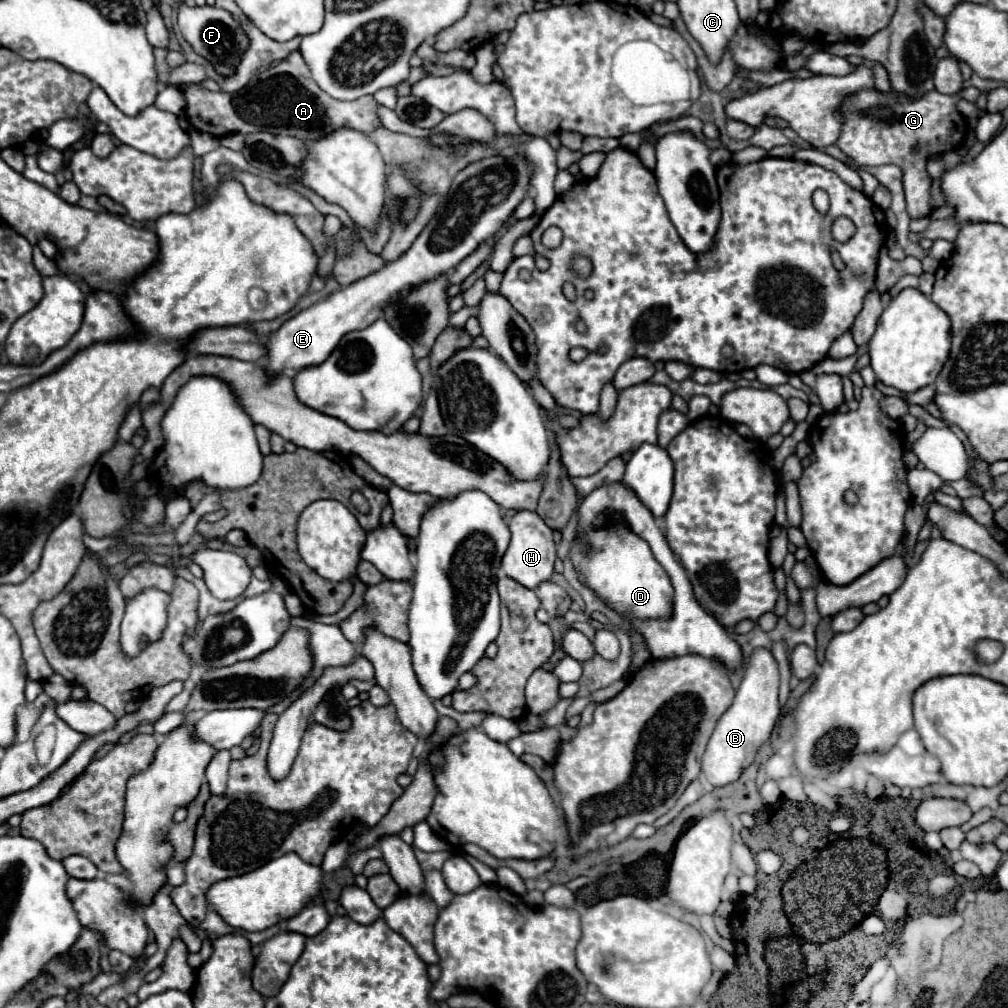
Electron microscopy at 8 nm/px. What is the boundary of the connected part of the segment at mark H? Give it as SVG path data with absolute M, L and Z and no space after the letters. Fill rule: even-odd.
M517 511L509 521L509 529L511 529L511 543L501 561L501 569L505 571L505 575L515 579L527 589L535 589L539 583L549 581L553 575L553 565L555 565L553 531L533 511Z

